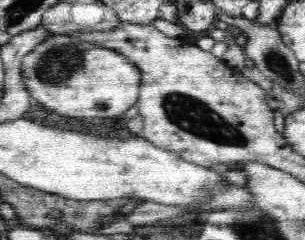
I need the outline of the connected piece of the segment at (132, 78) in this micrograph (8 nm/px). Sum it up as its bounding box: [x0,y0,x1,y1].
[20,35,140,118]

